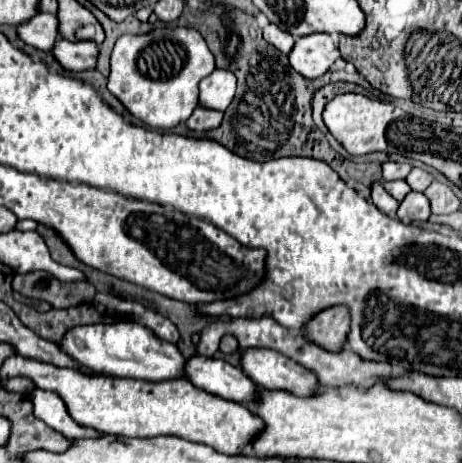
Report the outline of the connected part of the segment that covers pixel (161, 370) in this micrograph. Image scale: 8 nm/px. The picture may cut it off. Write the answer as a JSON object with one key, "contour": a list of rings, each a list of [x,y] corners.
{"contour":[[[117,321],[117,323],[95,323],[85,327],[73,327],[63,335],[63,343],[57,343],[63,353],[71,355],[79,365],[113,377],[131,377],[143,381],[163,381],[181,377],[185,357],[179,349],[159,339],[149,327],[135,321]]]}

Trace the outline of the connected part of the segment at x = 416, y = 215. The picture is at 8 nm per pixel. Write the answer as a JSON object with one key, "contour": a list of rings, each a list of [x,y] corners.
{"contour":[[[411,191],[399,205],[399,211],[397,211],[397,217],[403,219],[403,217],[411,217],[415,221],[427,221],[431,215],[431,205],[429,205],[429,199],[423,195],[423,193],[415,193]]]}

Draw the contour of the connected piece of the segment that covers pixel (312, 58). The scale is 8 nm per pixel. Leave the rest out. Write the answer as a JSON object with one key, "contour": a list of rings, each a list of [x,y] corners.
{"contour":[[[303,35],[297,39],[291,53],[289,63],[295,71],[299,71],[307,79],[321,77],[333,63],[335,41],[331,35]]]}

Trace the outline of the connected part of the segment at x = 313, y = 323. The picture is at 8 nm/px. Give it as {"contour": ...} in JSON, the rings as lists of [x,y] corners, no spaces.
{"contour":[[[331,307],[315,315],[307,323],[307,337],[329,351],[339,351],[349,331],[349,311],[345,307]]]}

